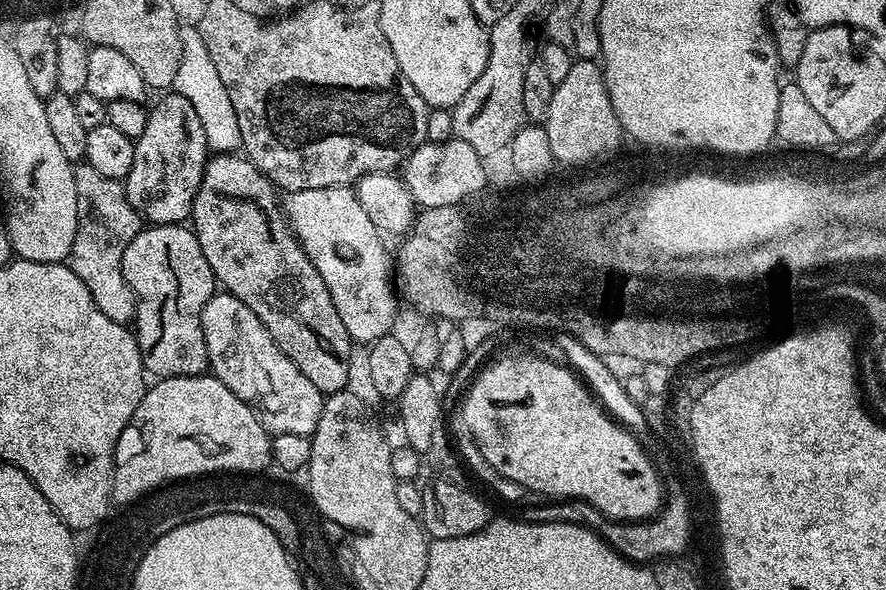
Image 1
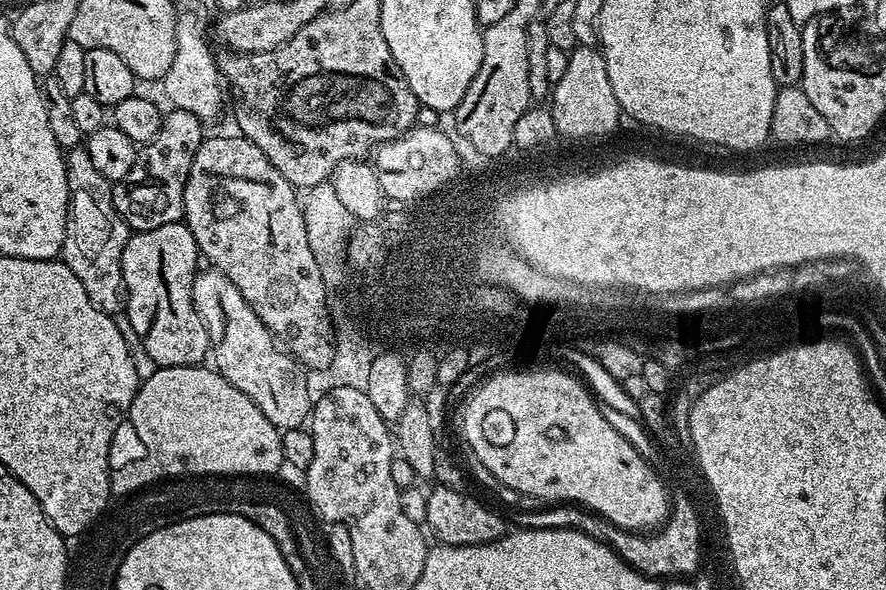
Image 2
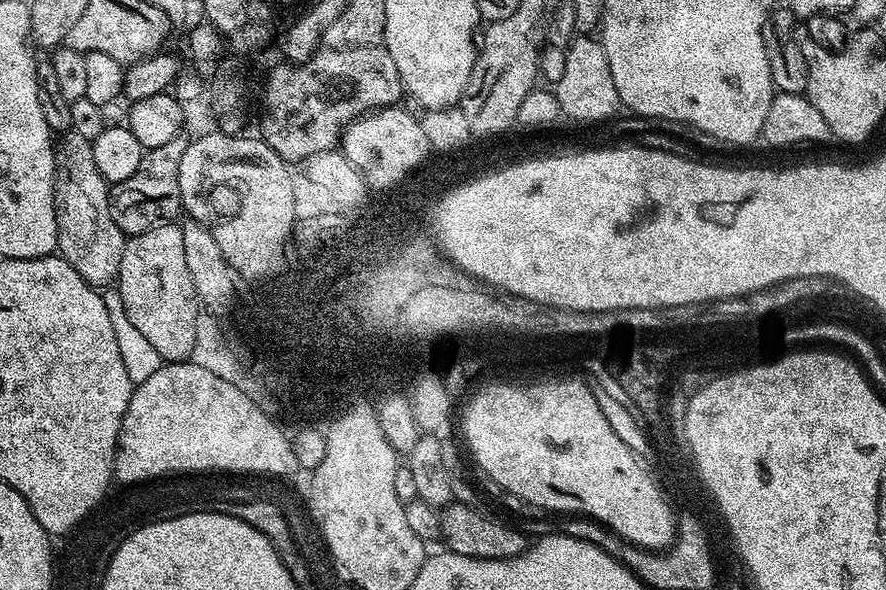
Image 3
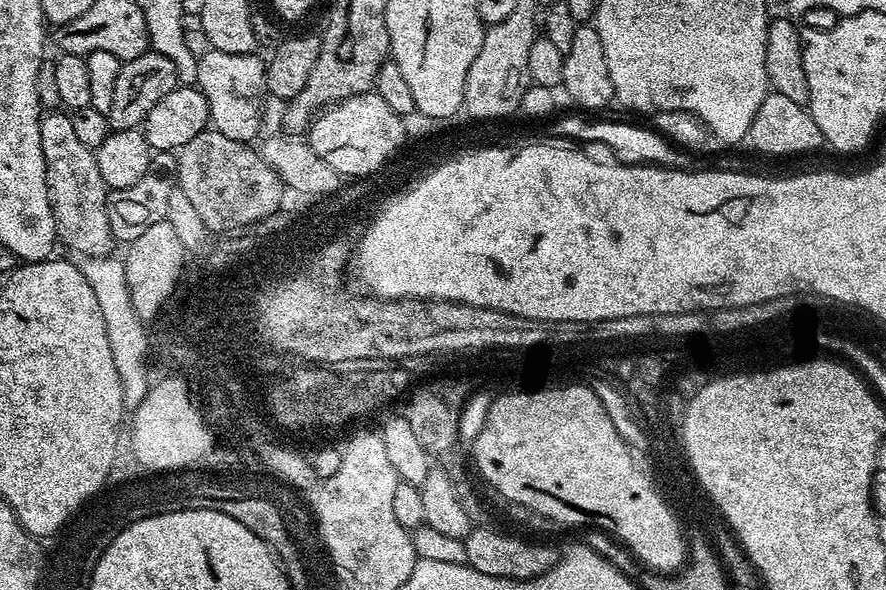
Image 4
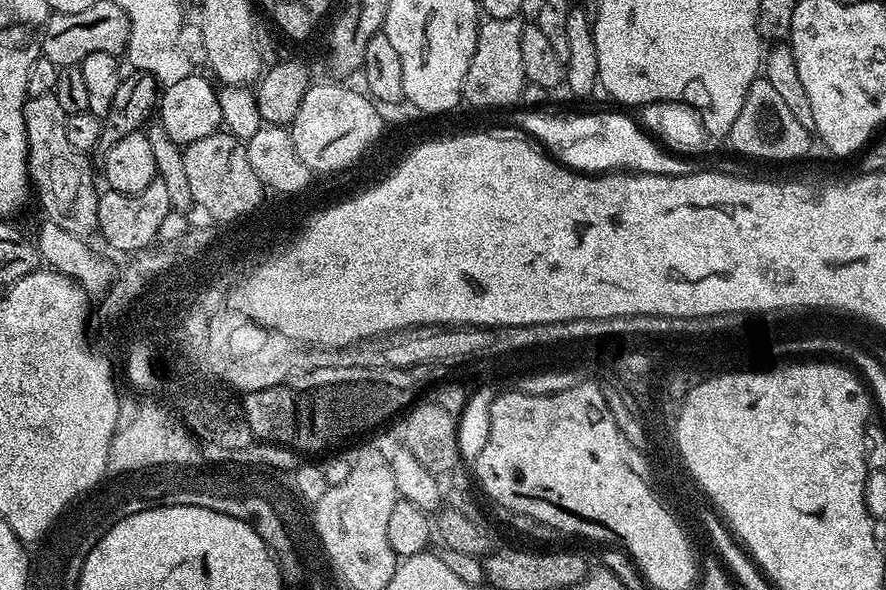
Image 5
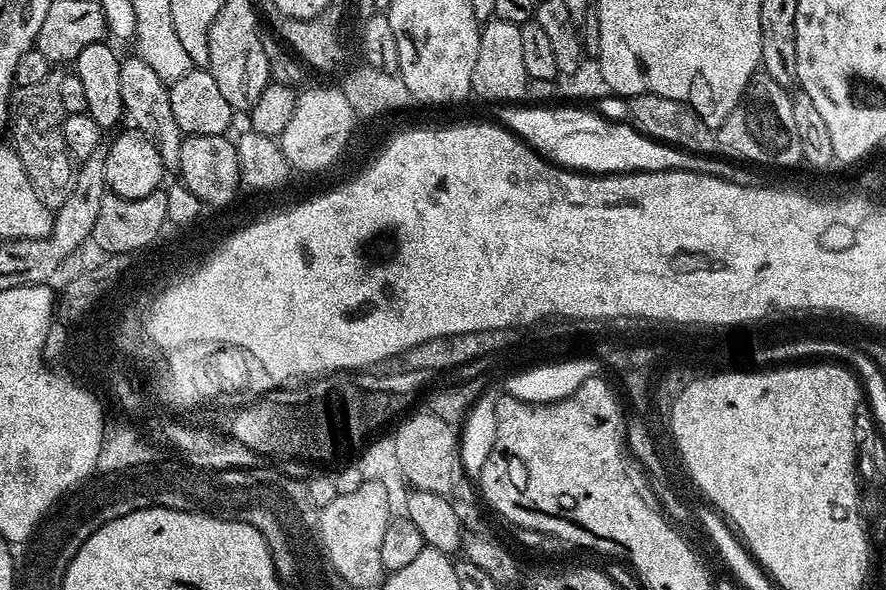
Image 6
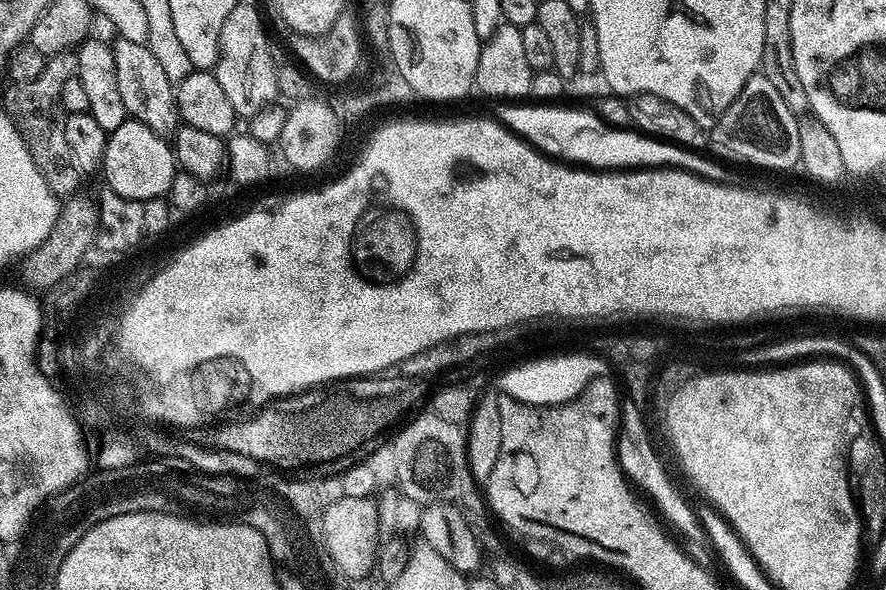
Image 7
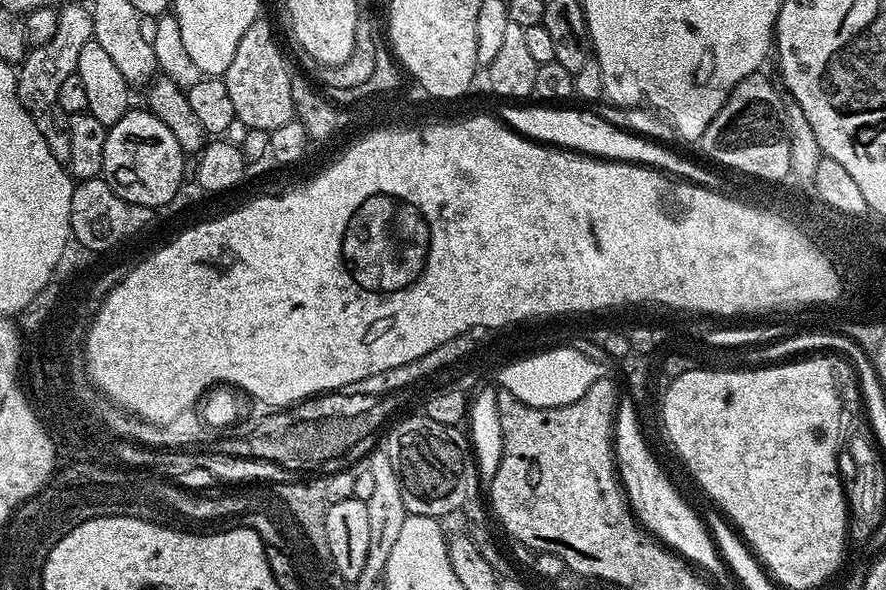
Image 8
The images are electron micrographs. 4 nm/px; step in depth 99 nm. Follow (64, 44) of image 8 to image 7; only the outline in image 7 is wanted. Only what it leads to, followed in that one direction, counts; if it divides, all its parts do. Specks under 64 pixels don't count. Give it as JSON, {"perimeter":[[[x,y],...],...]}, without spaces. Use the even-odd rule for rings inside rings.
{"perimeter":[[[75,51],[60,52],[57,56],[49,56],[45,59],[42,72],[36,78],[30,78],[30,82],[7,85],[8,89],[4,92],[4,104],[2,104],[3,111],[11,116],[24,136],[24,141],[42,178],[46,178],[46,186],[50,186],[50,190],[58,198],[71,197],[75,193],[72,191],[82,180],[81,172],[70,158],[70,149],[66,142],[66,130],[64,129],[65,113],[60,107],[62,85],[66,83],[66,78],[74,75],[76,75]]]}

